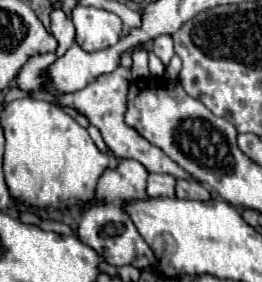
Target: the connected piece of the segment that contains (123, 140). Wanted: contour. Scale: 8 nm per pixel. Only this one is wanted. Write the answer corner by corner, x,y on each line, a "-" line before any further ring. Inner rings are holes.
125,67
115,69
115,73
103,75
99,77
99,81
95,81
95,85
87,85
87,89
81,89
79,93
71,93
67,97
59,97
61,105
69,105
75,107
79,113
83,113
91,125
95,125
109,151
119,157
119,159
135,159
139,161
147,171
155,171
155,173
167,173
173,175
177,179
189,179
195,181
185,169
181,169
179,165
175,165
175,161
171,161
161,149
157,149
155,145
151,145
147,139
139,137
139,133
135,133
135,129
127,127
123,121
123,113
125,113
125,101
127,101
127,89
129,89
129,81
131,81
131,71

